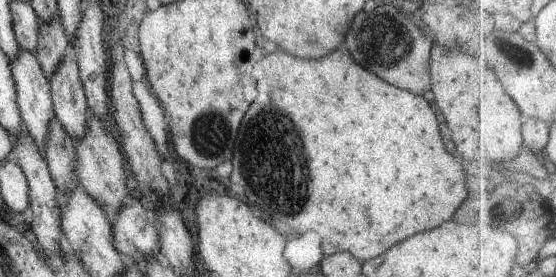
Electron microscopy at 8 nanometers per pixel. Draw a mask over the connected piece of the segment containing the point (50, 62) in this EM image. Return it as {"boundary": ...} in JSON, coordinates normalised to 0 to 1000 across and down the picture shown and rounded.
{"boundary":[[[108,65],[70,90],[70,137],[63,202],[85,282],[95,274],[124,170],[124,137],[113,108]]]}

